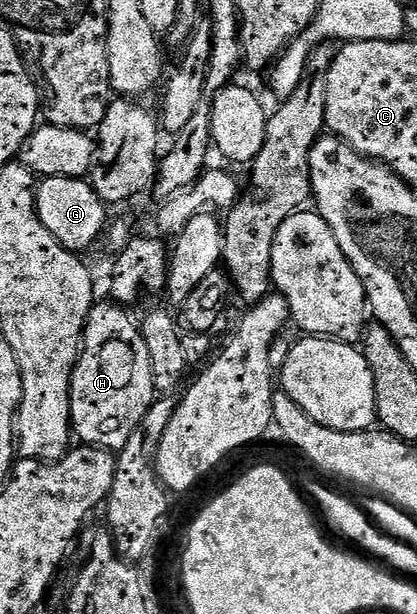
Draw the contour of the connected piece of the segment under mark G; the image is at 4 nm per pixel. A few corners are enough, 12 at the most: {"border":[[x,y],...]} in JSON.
{"border":[[45,177],[37,211],[79,255],[108,228],[90,180]]}

